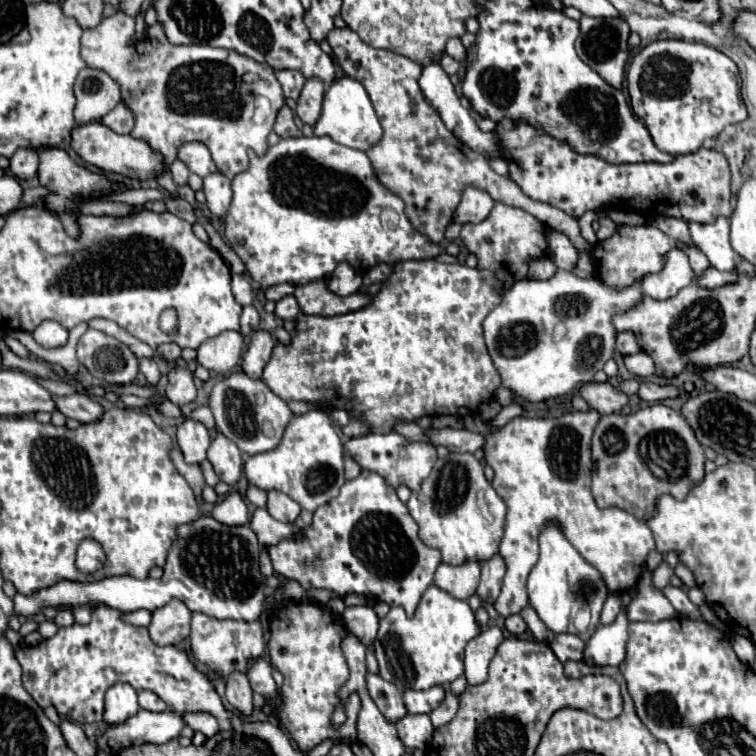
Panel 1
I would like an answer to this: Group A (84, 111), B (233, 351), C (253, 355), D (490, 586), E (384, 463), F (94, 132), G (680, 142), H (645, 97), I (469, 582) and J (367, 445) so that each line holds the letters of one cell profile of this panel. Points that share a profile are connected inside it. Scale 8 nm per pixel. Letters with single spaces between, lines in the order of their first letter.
A
B
C
D
E J
F
G H
I

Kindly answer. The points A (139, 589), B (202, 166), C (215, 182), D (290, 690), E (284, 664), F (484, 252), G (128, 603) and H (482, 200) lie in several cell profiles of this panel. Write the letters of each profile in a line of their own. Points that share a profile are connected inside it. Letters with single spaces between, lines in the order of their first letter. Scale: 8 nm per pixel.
A G
B
C
D E
F
H

